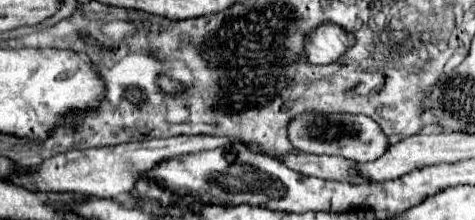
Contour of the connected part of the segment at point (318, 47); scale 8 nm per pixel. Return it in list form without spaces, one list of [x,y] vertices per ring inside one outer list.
[[[324,21],[304,39],[302,53],[310,65],[328,65],[336,63],[354,43],[356,39],[344,27]]]

